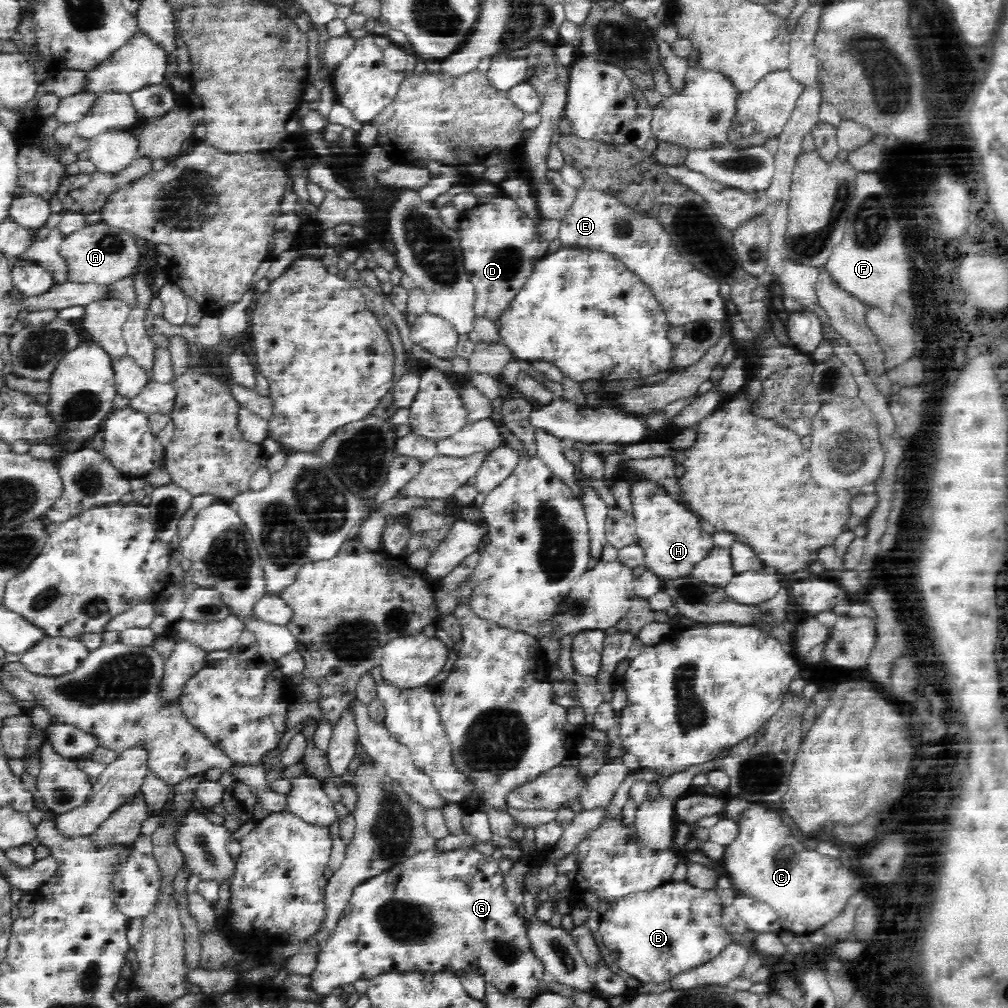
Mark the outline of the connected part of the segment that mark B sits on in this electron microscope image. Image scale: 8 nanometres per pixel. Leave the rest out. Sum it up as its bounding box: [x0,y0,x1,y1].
[599,881,736,984]

